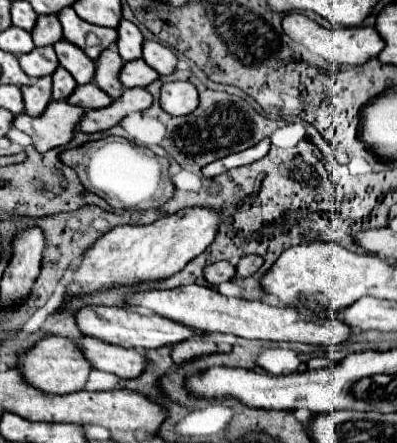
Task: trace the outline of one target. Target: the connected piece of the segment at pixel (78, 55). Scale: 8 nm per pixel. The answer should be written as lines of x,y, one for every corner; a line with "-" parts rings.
61,38
53,48
57,52
59,64
71,72
71,76
77,80
77,84
85,84
85,82
93,80
95,62
91,58
87,58
87,54
79,46

